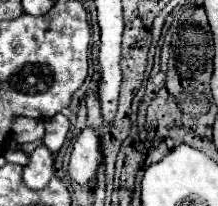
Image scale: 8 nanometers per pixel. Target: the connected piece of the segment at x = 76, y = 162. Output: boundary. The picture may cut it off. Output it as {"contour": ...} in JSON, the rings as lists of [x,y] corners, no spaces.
{"contour":[[[85,127],[75,145],[69,159],[69,175],[79,185],[87,185],[89,179],[95,175],[99,165],[99,135],[93,127]]]}

